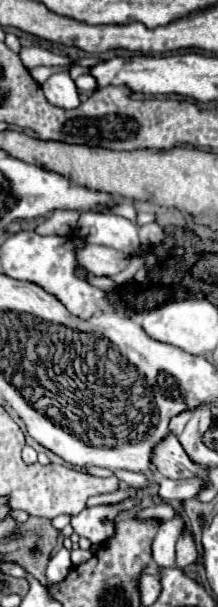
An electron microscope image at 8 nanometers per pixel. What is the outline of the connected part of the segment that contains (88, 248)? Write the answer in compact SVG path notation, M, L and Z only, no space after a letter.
M85 243L85 247L77 247L77 263L91 275L115 275L123 271L129 263L129 257L117 249L103 247L103 245L91 245Z

